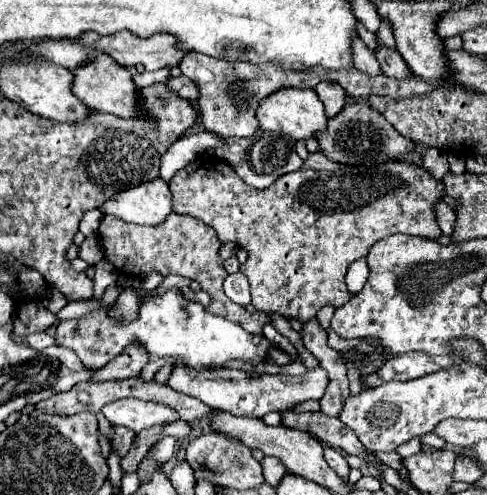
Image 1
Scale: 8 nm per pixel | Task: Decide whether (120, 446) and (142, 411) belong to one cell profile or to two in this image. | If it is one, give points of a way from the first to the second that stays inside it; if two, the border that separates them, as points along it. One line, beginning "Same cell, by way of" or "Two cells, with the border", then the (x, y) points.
Two cells, with the border (113, 425), (125, 426), (126, 428), (132, 430), (132, 432), (136, 432), (137, 435)

